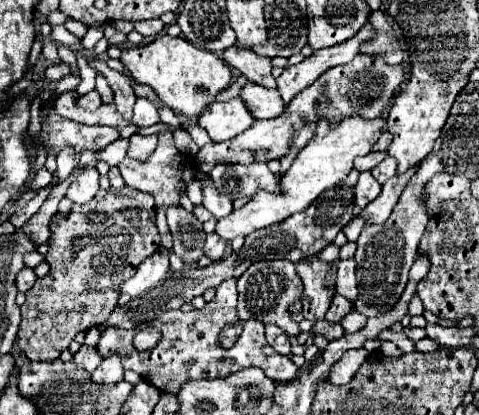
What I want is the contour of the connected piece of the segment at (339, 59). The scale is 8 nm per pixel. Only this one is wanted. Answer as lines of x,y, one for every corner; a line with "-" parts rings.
367,22
353,38
345,40
345,44
335,44
325,50
315,50
303,62
295,66
287,66
283,74
277,78
277,88
285,104
289,104
303,88
311,86
325,70
351,62
359,54
361,44
365,44
365,40
371,38
373,38
373,26

